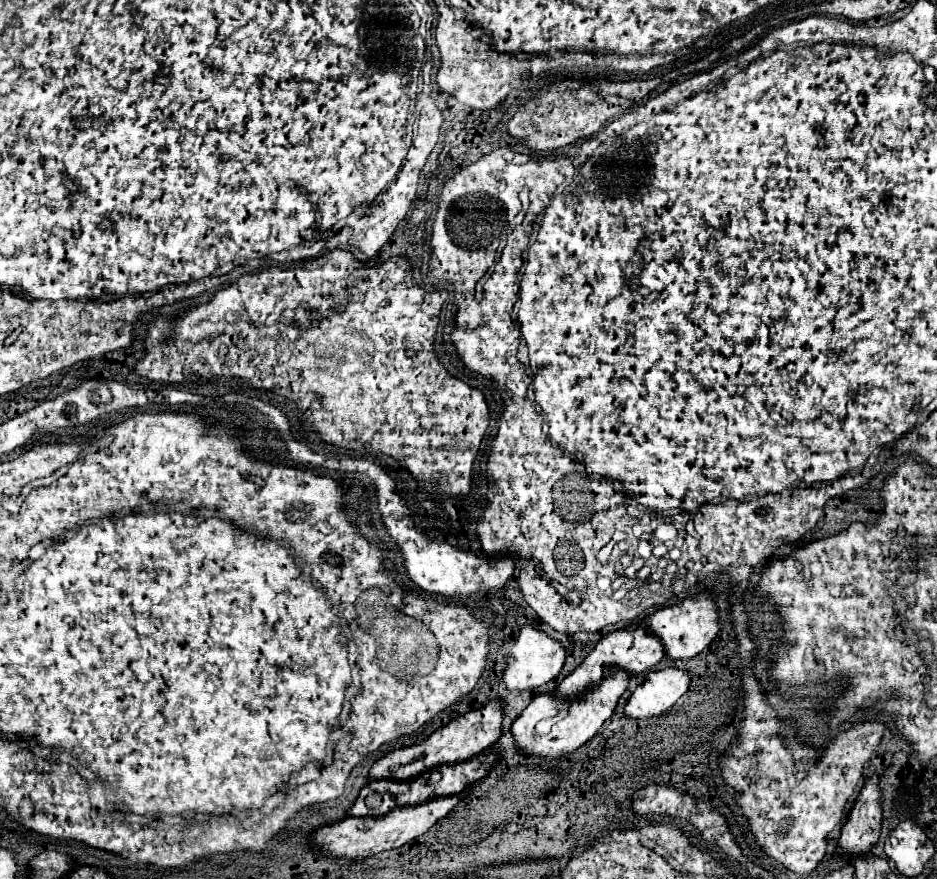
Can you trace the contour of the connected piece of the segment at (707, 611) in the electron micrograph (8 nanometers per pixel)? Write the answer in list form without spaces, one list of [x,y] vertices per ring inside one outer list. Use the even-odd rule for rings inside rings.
[[[700,594],[696,598],[692,596],[692,598],[686,598],[672,606],[660,608],[660,610],[652,612],[650,616],[646,616],[642,620],[642,626],[646,626],[662,642],[664,656],[672,658],[672,660],[684,660],[684,658],[692,658],[692,656],[700,654],[716,638],[716,634],[720,630],[716,604],[706,594]]]

